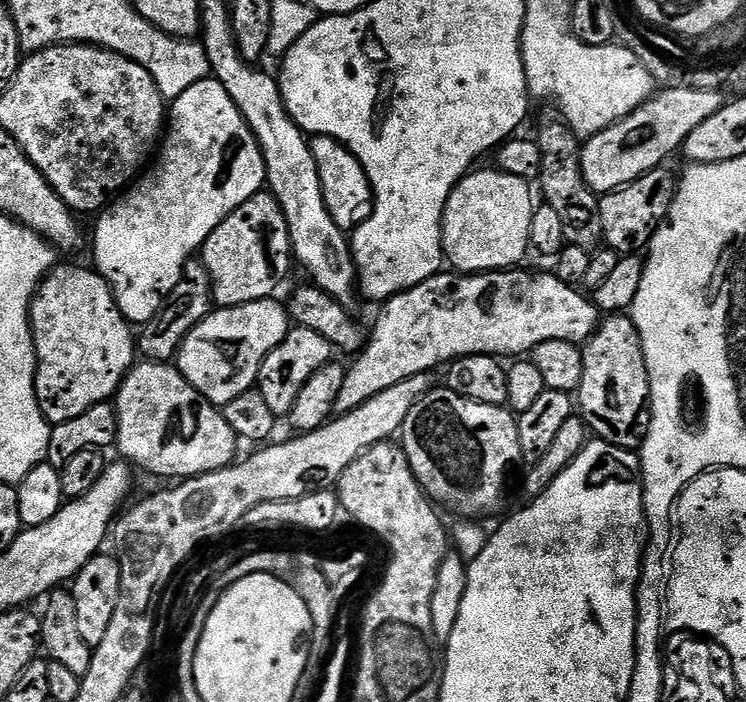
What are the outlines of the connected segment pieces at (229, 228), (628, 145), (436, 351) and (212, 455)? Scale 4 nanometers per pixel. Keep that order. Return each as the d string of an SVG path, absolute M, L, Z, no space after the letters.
M262 190L238 206L206 238L202 259L212 285L213 301L221 308L233 308L275 297L291 256L292 239L282 206L271 192Z
M664 88L648 97L648 101L638 106L617 124L587 137L580 150L582 178L597 194L613 192L661 167L671 152L679 153L690 130L702 126L718 109L724 107L726 96L723 91L710 89Z
M444 270L439 274L431 276L426 282L422 282L418 286L408 288L405 292L400 292L397 296L391 296L390 299L383 301L380 317L376 320L376 325L370 328L370 335L367 337L363 352L355 357L356 360L345 371L344 381L342 382L342 390L338 394L338 402L336 403L336 412L343 414L354 410L358 406L362 406L370 398L374 398L378 394L382 394L382 390L390 390L390 386L395 386L397 382L402 382L406 378L414 378L423 372L431 373L432 368L447 366L453 360L457 360L459 356L473 356L474 354L486 354L487 356L495 356L497 358L505 358L504 356L512 356L508 358L524 358L534 351L538 346L542 346L542 342L570 342L577 346L587 344L588 340L596 332L600 326L602 313L591 299L588 300L583 296L585 293L579 287L562 282L551 271L548 272L520 272L521 270L501 270L499 272L474 272L471 274L457 274L452 270Z
M133 363L132 369L128 371L116 392L114 407L118 422L115 451L120 451L125 456L121 457L137 469L138 467L145 468L146 471L153 472L156 476L187 478L222 470L237 459L238 438L234 430L230 430L230 422L226 422L223 411L202 394L198 394L198 390L194 390L194 386L186 382L180 369L171 363Z

